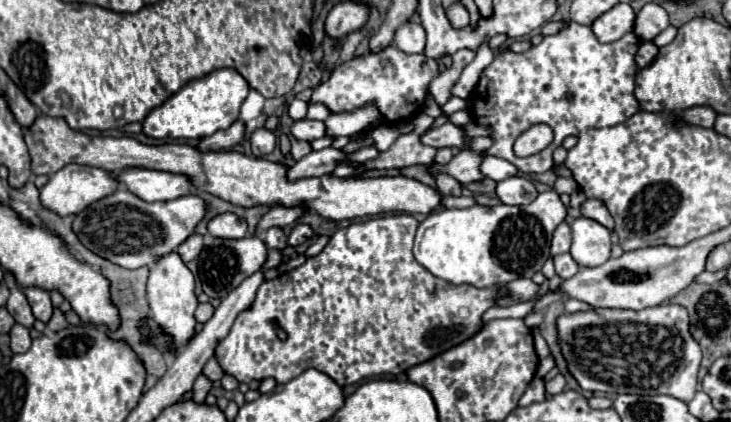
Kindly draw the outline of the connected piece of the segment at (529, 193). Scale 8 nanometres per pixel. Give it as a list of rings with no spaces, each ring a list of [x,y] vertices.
[[[511,176],[507,180],[497,182],[497,190],[495,190],[497,198],[503,204],[531,204],[531,200],[535,200],[535,196],[539,194],[535,190],[535,184],[523,176]]]

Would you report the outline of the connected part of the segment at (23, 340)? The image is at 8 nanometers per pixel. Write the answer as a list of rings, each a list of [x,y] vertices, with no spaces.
[[[15,324],[15,326],[11,328],[11,350],[13,350],[13,354],[27,352],[29,346],[31,346],[29,330],[27,330],[23,324]]]

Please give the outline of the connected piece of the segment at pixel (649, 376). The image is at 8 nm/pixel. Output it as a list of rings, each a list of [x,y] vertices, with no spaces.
[[[659,304],[645,310],[595,308],[587,312],[563,314],[557,318],[557,336],[563,358],[571,376],[583,390],[607,394],[667,394],[683,402],[693,400],[697,388],[697,370],[701,364],[701,348],[689,332],[689,314],[679,304]]]

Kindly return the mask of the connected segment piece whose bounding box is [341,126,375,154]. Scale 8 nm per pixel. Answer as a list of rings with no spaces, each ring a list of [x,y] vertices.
[[[367,126],[365,130],[361,130],[361,132],[357,132],[357,134],[353,134],[353,136],[349,136],[349,144],[345,146],[345,148],[341,148],[345,154],[353,154],[353,152],[357,152],[359,148],[365,148],[365,146],[373,146],[375,144],[375,140],[371,138],[371,130],[373,130],[375,126]]]

